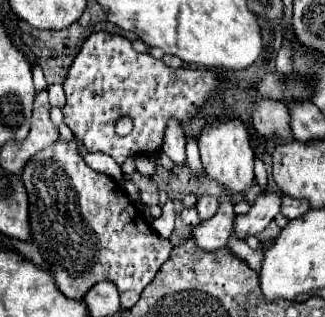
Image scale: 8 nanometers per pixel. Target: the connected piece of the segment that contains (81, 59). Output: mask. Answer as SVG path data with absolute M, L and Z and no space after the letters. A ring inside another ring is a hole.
M101 31L87 39L69 67L63 85L67 95L63 117L87 151L107 153L121 165L131 153L149 155L159 151L167 119L177 117L187 125L195 113L203 111L203 103L217 85L219 79L207 69L171 69L161 59L137 53L129 39ZM121 115L131 115L135 125L127 137L115 133L115 121Z

